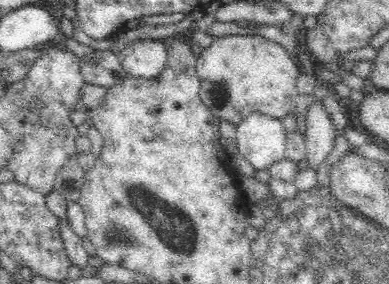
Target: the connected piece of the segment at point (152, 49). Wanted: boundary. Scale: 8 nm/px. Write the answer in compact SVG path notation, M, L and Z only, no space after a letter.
M136 39L118 56L127 75L144 79L159 76L168 61L166 44L158 39Z

